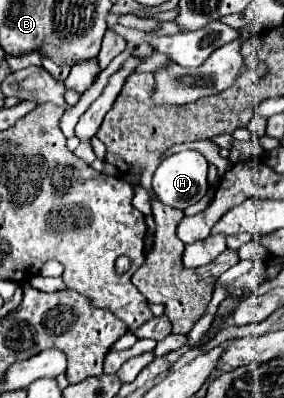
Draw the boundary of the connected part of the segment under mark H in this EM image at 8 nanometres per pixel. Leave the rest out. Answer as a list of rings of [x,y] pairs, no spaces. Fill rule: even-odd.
[[[181,151],[163,159],[153,175],[155,197],[181,211],[197,203],[207,193],[207,167],[199,151]]]

